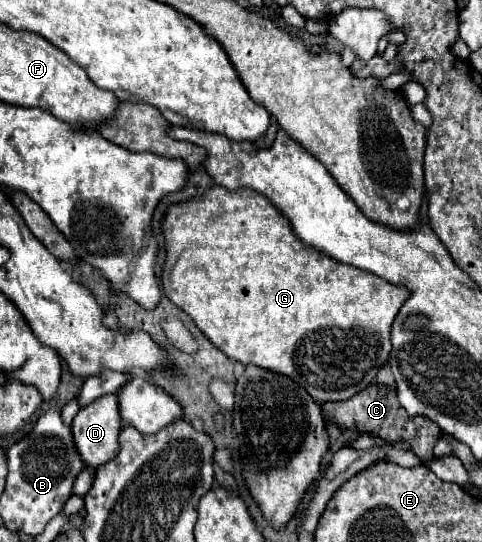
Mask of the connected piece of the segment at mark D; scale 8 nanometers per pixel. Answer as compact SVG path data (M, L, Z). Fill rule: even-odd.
M105 395L105 397L99 397L97 401L89 403L87 407L83 407L73 423L73 437L75 437L75 445L79 449L79 455L83 457L85 465L91 465L91 467L97 467L97 465L103 465L105 461L113 459L117 455L117 449L119 449L119 433L123 429L121 425L121 415L117 413L117 395Z

